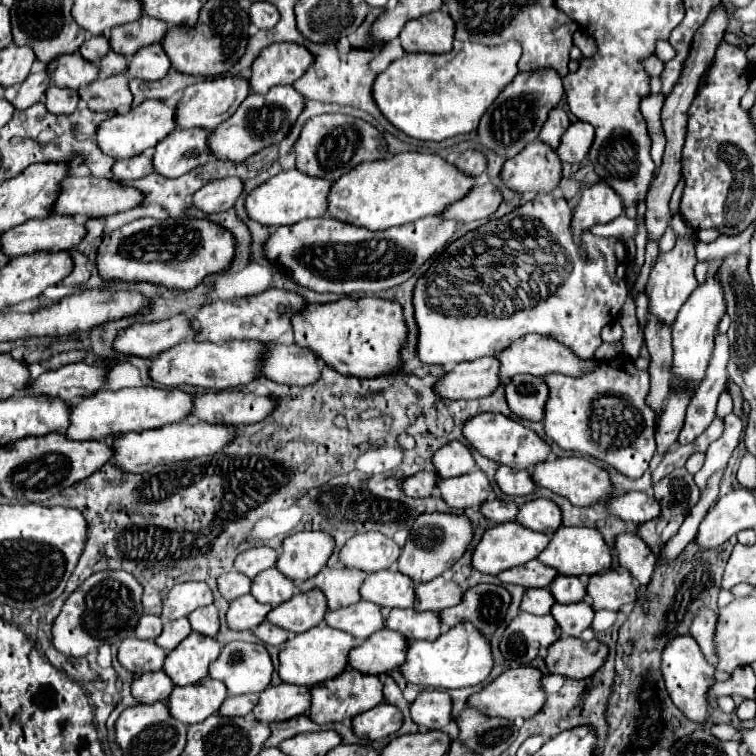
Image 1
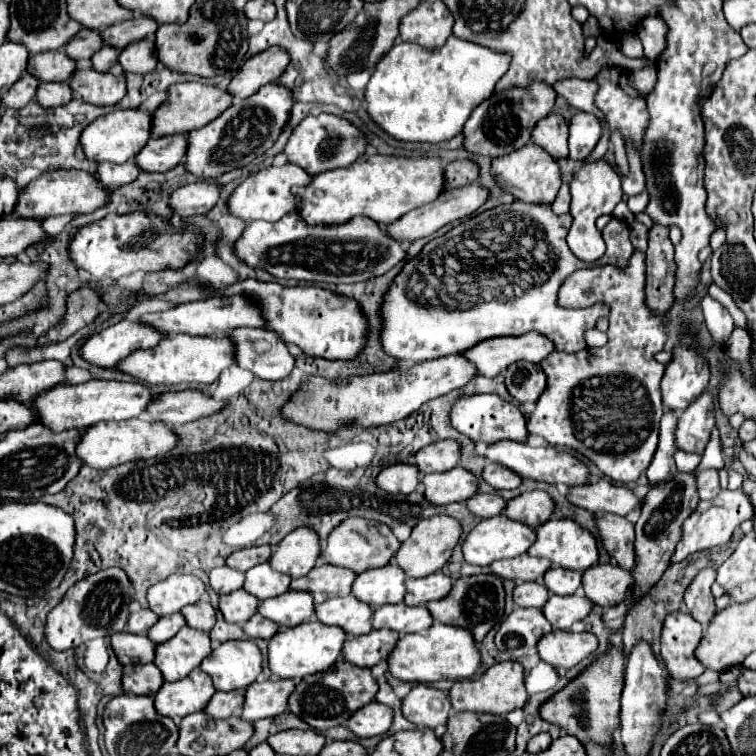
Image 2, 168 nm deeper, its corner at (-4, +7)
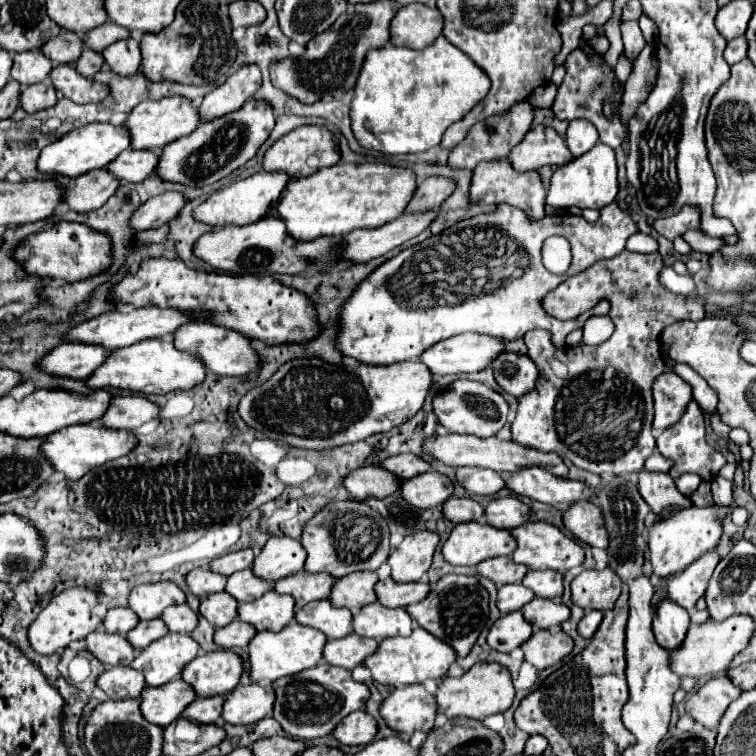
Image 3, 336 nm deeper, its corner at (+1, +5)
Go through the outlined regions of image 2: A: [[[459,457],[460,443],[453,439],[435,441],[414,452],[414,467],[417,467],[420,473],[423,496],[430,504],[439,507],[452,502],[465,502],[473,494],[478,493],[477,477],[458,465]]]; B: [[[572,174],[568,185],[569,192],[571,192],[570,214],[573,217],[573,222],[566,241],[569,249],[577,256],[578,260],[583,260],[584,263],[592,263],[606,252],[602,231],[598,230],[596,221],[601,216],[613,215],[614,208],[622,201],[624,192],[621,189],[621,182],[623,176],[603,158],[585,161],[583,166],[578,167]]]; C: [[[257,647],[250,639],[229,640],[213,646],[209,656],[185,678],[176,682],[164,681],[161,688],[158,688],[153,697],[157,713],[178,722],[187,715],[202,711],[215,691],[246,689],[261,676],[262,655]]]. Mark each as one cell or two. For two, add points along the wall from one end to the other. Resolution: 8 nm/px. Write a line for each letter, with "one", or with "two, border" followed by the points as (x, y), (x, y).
A: two, border (458, 465), (444, 471), (420, 475)
B: one
C: two, border (197, 667), (211, 680), (212, 686), (216, 690)

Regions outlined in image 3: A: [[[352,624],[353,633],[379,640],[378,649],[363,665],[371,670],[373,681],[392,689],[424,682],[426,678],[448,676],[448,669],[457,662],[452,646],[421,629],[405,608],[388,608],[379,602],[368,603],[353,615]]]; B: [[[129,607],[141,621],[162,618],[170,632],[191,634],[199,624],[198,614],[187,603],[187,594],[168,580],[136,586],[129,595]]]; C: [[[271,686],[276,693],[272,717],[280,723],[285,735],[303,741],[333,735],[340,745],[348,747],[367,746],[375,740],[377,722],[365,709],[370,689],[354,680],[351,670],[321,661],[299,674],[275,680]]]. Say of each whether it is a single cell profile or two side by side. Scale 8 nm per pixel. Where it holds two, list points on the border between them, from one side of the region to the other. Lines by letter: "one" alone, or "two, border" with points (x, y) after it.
A: two, border (416, 624), (407, 635), (383, 637), (379, 641)
B: two, border (186, 603), (169, 605), (160, 616)
C: two, border (365, 709), (352, 711), (332, 731), (333, 734)

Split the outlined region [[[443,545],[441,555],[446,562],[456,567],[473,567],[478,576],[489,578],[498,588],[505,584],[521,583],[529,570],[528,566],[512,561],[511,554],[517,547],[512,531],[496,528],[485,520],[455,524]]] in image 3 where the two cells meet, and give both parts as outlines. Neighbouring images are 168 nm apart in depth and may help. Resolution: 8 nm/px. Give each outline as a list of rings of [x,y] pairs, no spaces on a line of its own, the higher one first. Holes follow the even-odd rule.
[[[483,521],[455,524],[441,555],[456,567],[473,567],[499,556],[511,556],[517,542],[512,531],[496,528]]]
[[[511,556],[490,558],[475,568],[478,576],[489,578],[498,588],[505,584],[521,583],[528,570],[528,566],[512,561]]]

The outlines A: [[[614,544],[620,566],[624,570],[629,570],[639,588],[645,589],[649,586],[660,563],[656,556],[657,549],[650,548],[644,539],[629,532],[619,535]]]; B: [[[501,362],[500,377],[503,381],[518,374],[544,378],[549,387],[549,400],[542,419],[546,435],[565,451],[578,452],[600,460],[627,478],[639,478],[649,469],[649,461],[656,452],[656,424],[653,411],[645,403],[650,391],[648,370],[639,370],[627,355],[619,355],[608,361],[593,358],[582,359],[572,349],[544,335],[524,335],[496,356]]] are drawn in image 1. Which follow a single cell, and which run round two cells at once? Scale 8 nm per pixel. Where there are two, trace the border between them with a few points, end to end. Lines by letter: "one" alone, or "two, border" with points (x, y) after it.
A: one
B: two, border (600, 361), (590, 373), (579, 377), (556, 372), (544, 378)

